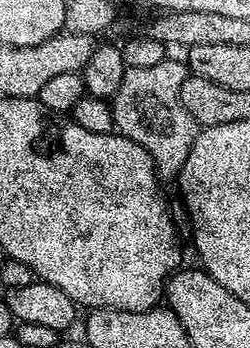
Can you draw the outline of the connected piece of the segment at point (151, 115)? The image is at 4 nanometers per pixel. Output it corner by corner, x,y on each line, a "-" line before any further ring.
172,57
151,67
128,67
119,91
111,99
114,128
151,155
158,176
163,179
180,176
199,132
196,121
181,101
182,85
188,76
188,66

